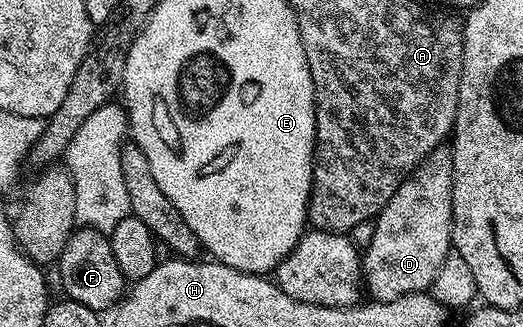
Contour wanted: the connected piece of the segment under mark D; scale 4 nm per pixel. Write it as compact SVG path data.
M444 145L433 149L422 163L403 180L393 197L374 220L372 243L362 252L362 286L372 300L388 303L409 293L427 291L433 285L441 265L452 254L451 226L453 225L453 157L451 147Z

